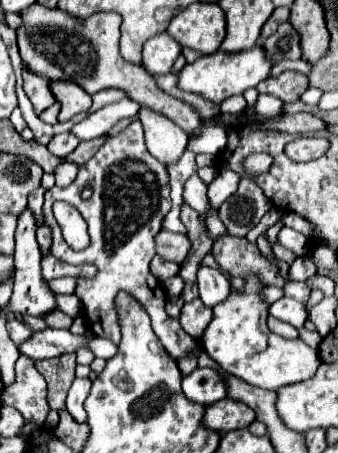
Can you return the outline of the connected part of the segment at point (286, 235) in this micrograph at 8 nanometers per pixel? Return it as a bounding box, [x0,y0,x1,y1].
[279,227,309,255]

